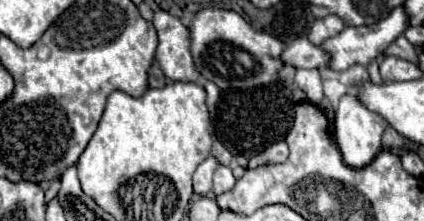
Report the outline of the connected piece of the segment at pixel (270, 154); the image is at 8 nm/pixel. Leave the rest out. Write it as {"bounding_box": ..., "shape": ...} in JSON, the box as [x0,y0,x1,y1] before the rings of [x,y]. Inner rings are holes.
{"bounding_box":[248,141,288,167],"shape":[[[278,141],[274,145],[270,145],[266,151],[262,151],[260,155],[254,155],[248,163],[248,167],[258,167],[258,165],[266,165],[266,163],[282,163],[288,157],[288,145],[286,141]]]}

